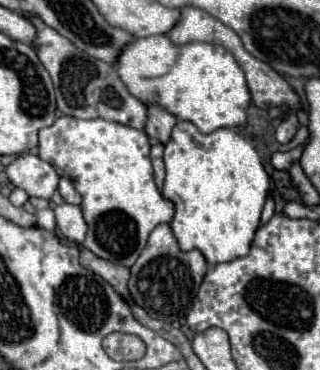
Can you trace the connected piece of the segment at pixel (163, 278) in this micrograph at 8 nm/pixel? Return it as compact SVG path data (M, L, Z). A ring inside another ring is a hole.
M160 224L152 230L146 248L130 268L128 290L134 302L140 308L144 308L152 318L162 322L174 322L190 312L196 292L206 274L206 268L208 262L200 250L182 252L170 230L170 224Z

